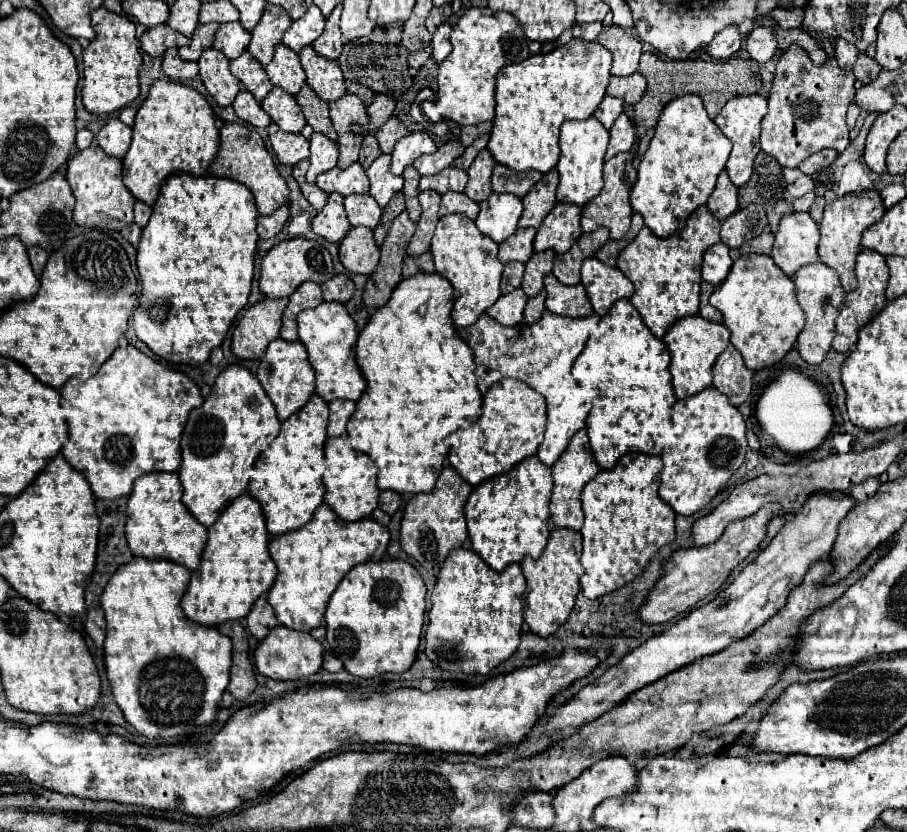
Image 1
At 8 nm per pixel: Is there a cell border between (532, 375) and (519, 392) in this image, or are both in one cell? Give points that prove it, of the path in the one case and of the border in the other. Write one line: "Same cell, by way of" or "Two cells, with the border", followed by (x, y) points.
Two cells, with the border (486, 394), (496, 382), (504, 378), (522, 380), (522, 382), (528, 384), (536, 392), (542, 393), (547, 404), (547, 426), (544, 441), (542, 442)

